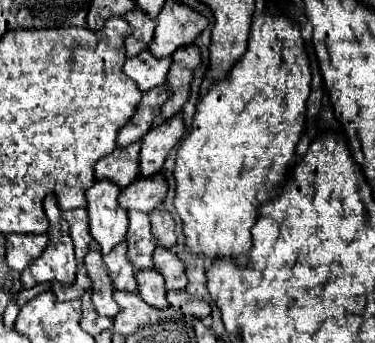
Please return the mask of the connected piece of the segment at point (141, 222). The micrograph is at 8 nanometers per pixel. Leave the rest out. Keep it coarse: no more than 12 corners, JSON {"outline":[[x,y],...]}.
{"outline":[[129,211],[127,245],[137,269],[153,267],[149,215]]}

